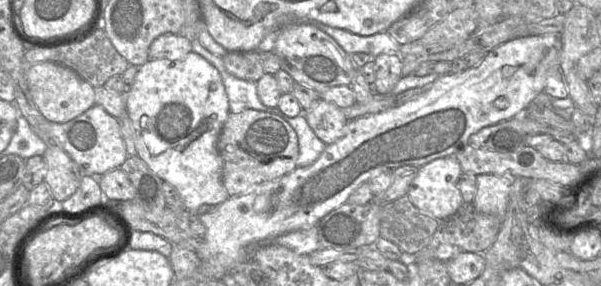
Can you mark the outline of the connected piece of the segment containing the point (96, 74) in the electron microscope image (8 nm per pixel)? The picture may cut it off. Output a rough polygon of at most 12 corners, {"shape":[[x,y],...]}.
{"shape":[[100,22],[74,42],[28,47],[27,64],[74,70],[93,87],[129,66]]}

